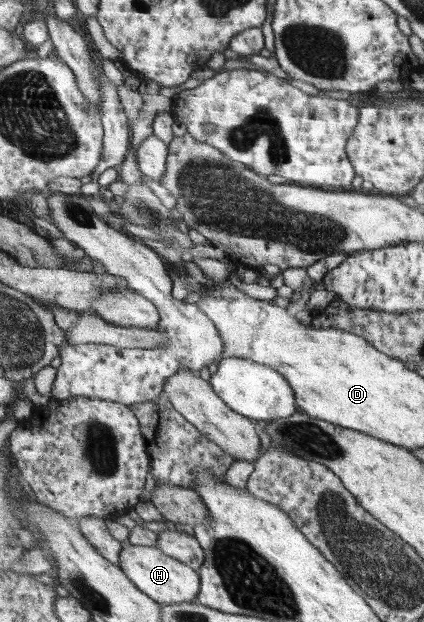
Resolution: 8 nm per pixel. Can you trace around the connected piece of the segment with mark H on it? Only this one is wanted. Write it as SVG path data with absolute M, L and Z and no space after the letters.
M124 543L121 553L121 565L126 575L152 599L159 604L186 603L199 597L201 577L199 570L182 563L179 559L164 553L157 546L136 546Z

